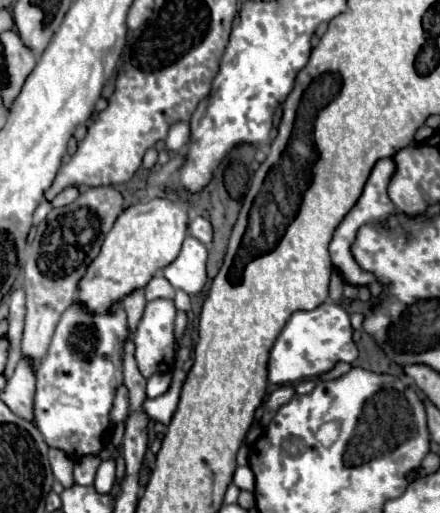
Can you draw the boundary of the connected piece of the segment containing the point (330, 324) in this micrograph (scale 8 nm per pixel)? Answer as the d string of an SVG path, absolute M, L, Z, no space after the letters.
M323 303L313 311L297 311L279 333L269 355L269 381L275 385L295 383L299 379L313 379L327 373L335 363L353 363L357 359L357 345L353 343L353 329L349 315L335 303Z

